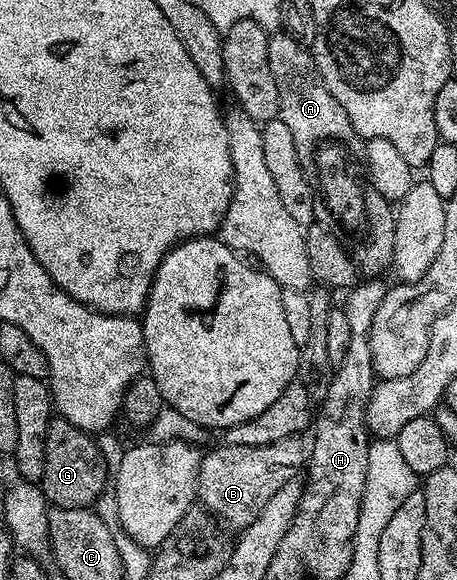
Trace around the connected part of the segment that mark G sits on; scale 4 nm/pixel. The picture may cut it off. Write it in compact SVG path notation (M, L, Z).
M61 416L51 417L46 437L44 476L40 483L46 501L51 507L85 510L93 507L98 499L107 493L106 457L102 455L101 445L90 438L93 437L87 431L76 428L68 419Z

